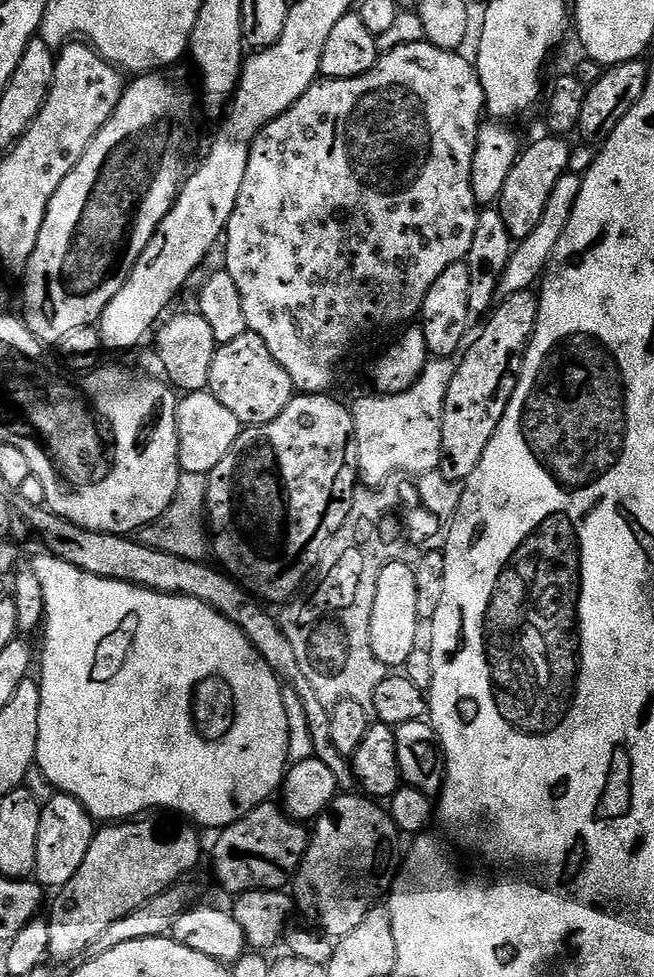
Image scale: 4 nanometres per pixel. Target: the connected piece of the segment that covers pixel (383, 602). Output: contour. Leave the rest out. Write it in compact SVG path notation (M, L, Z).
M396 560L388 564L374 577L376 593L374 594L374 610L370 614L370 646L374 650L374 658L382 662L385 669L403 669L406 658L418 646L416 640L420 636L422 621L418 614L418 582L416 569L411 563L403 564Z

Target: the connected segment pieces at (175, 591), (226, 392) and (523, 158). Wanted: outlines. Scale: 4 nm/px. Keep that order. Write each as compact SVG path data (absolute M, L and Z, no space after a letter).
M40 506L29 507L27 511L28 524L40 535L41 542L48 547L45 549L51 555L70 562L70 566L78 566L78 570L83 572L118 582L137 584L140 588L149 588L162 594L198 598L198 602L206 602L206 606L218 610L222 618L234 622L234 626L238 626L242 634L246 634L256 653L272 667L272 671L287 687L296 691L298 698L302 698L302 707L306 709L306 718L310 721L310 739L314 741L315 759L321 760L334 773L334 782L341 793L352 794L357 791L352 761L349 757L338 754L338 746L334 746L334 737L330 734L332 713L329 705L324 704L322 698L318 698L318 693L314 691L314 686L306 682L306 674L302 674L302 666L298 666L294 646L290 646L290 638L286 638L286 634L280 629L279 619L275 615L271 616L264 609L267 607L239 580L229 576L219 567L211 568L204 560L178 558L178 554L154 550L140 543L139 539L129 538L127 535L91 532Z
M249 331L244 332L242 338L234 338L234 342L226 342L217 347L214 366L210 366L210 382L207 391L212 392L214 398L218 398L218 402L222 402L222 406L226 406L226 410L230 410L230 414L234 414L234 418L238 418L244 426L274 422L274 418L278 418L278 414L286 410L294 395L290 374L286 374L286 370L282 370L282 366L274 362L274 354L270 354L266 342L262 342L258 334Z
M544 134L541 140L525 147L516 157L510 175L506 178L506 186L502 186L502 194L498 201L498 211L510 230L513 241L519 242L530 238L538 222L542 222L542 210L546 210L546 202L550 202L550 190L554 190L554 182L569 171L568 163L572 160L572 152L568 149L567 139Z

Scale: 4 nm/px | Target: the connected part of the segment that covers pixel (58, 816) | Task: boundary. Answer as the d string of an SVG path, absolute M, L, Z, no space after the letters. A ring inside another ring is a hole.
M52 794L48 801L43 801L40 813L42 822L38 825L38 862L34 879L45 890L59 890L78 874L78 866L82 866L82 858L86 858L86 850L90 850L90 842L98 828L92 815L73 796Z

